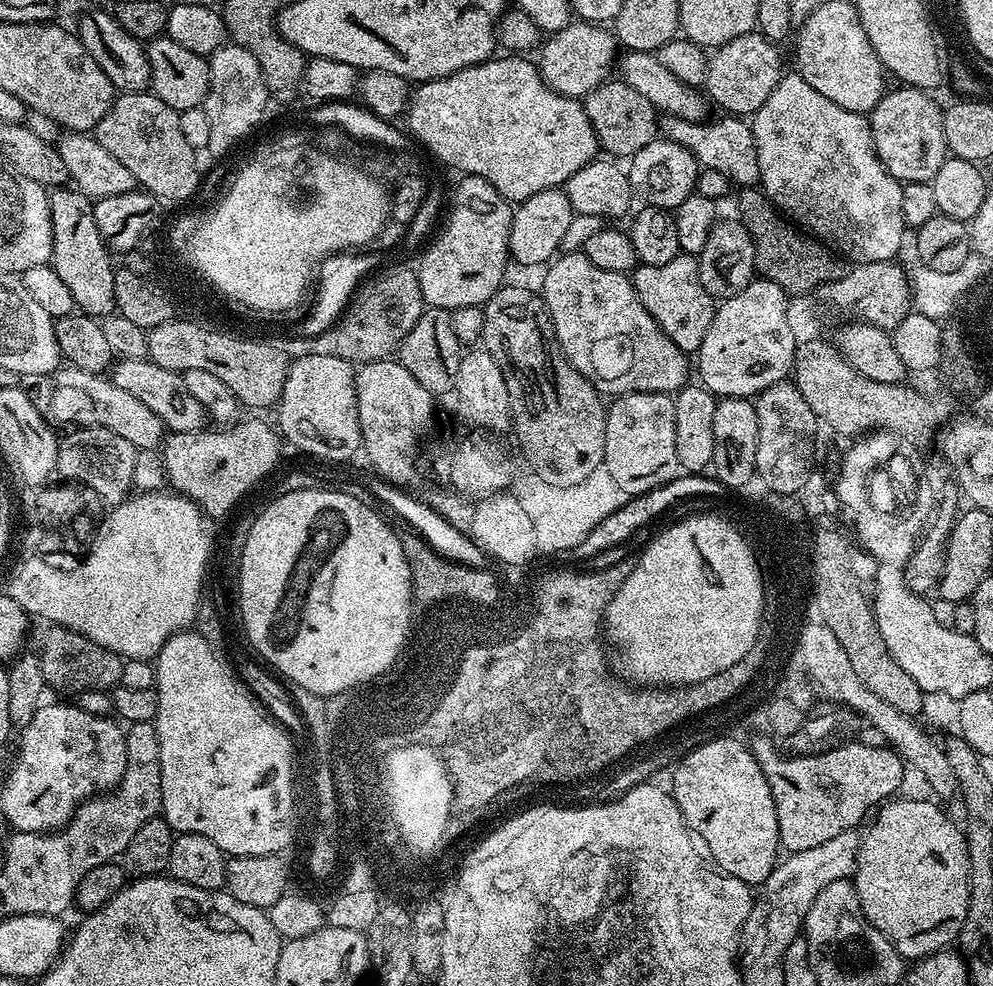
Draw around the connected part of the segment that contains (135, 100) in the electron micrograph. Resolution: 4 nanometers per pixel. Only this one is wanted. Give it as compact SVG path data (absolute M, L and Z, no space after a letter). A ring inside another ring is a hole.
M151 90L119 93L107 114L96 123L94 135L99 144L106 146L106 150L134 174L143 191L151 192L161 201L188 200L195 194L196 187L201 187L198 152L182 135L180 113L166 106Z

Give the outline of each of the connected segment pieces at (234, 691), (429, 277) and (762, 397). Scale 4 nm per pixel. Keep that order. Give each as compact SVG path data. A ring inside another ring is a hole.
M196 630L176 632L160 647L160 652L154 657L156 669L156 697L158 710L156 711L155 725L158 734L158 750L160 751L160 765L162 766L162 802L160 812L162 818L172 827L173 833L189 832L202 834L202 838L210 838L214 846L218 846L229 857L233 856L275 856L288 850L293 844L288 841L289 826L289 796L288 775L294 769L292 763L292 740L287 728L279 723L264 707L264 703L244 684L234 671L233 665L224 661L225 657L212 648L206 638L200 636Z
M481 176L459 177L456 189L452 192L452 209L448 212L448 221L439 229L440 237L429 246L416 268L416 277L422 290L425 305L430 308L461 308L462 306L481 306L505 283L504 267L510 264L508 239L512 229L513 205L490 182Z
M790 380L767 387L755 397L754 403L759 426L755 455L757 479L782 498L805 489L814 468L816 434L820 430L817 416Z

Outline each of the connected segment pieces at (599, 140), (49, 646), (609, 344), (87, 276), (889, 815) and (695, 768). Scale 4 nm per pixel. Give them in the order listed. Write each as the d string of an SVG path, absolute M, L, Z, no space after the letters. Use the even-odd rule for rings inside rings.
M609 78L603 84L590 90L583 97L582 103L586 110L586 118L590 118L590 126L594 126L596 143L601 149L604 148L609 157L630 158L642 150L658 136L658 110L634 86L619 78ZM657 116L657 120L656 120Z
M52 626L47 630L49 632L44 636L44 645L38 649L38 655L44 683L49 689L79 694L92 689L111 690L120 684L124 660L118 654L69 628Z
M583 251L564 252L563 254L557 255L555 259L547 265L546 271L548 271L548 273L544 276L544 292L542 291L542 299L545 306L547 306L548 313L552 319L554 334L558 338L560 348L564 351L564 357L572 363L574 370L578 370L578 374L582 374L590 381L590 383L593 384L593 386L596 387L597 392L601 394L607 394L607 392L609 392L609 397L612 398L625 396L631 392L667 392L669 394L675 394L689 383L689 357L678 346L674 346L674 342L670 342L670 338L666 338L666 334L662 329L660 329L658 322L654 322L654 318L650 318L650 314L646 310L646 306L642 306L642 302L634 290L631 279L629 279L625 273L601 270L600 267L594 266L594 262L590 262L590 258L586 258L584 256Z
M61 186L48 197L52 211L52 258L50 266L66 282L76 308L95 318L103 318L115 309L113 257L98 234L92 213L93 201L74 186Z
M892 798L887 801L875 813L876 821L873 822L872 825L869 826L868 829L863 829L862 835L860 837L860 849L858 850L858 858L856 859L856 875L854 877L854 883L856 886L856 893L858 894L858 898L860 899L860 905L862 906L862 910L864 911L864 917L867 918L868 923L872 924L881 934L888 939L888 941L893 944L898 950L898 954L904 957L905 961L915 962L917 960L923 960L926 956L932 956L935 952L943 952L949 946L955 945L957 943L958 937L960 935L960 931L962 930L962 922L966 919L966 902L968 901L968 851L966 850L966 842L964 841L964 833L962 831L961 825L957 823L953 817L949 816L947 811L939 803L931 804L928 800L900 800L901 798Z
M718 737L715 742L709 743L708 747L685 760L671 793L676 799L678 810L682 810L685 822L718 867L749 886L763 884L778 863L776 852L781 851L780 835L774 798L751 747L743 749L740 748L739 742L733 743Z

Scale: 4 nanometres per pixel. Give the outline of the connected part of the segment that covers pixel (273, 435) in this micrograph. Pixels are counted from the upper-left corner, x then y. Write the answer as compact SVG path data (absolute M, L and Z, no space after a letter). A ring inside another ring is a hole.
M244 420L225 427L220 432L174 432L163 441L162 453L164 452L164 472L173 489L181 496L188 497L199 506L205 517L224 518L229 515L228 511L259 482L263 476L272 472L272 467L280 460L280 444L282 437L275 427L272 428L264 420Z

